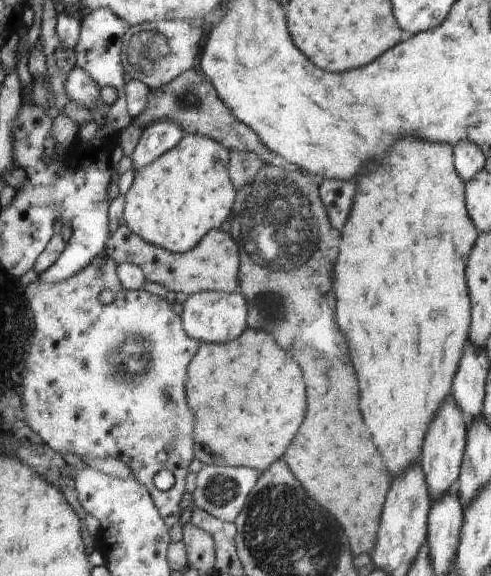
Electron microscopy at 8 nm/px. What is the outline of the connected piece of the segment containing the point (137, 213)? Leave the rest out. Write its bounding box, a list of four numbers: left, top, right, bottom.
[122,133,236,254]

